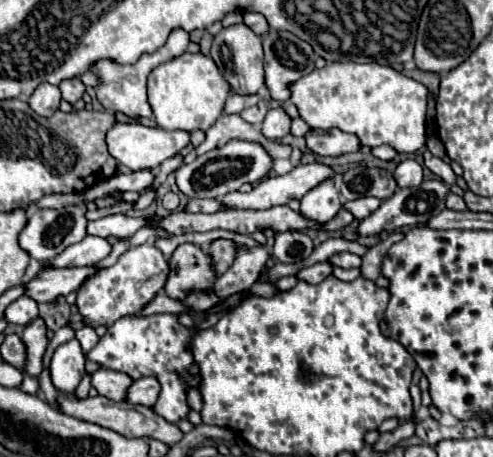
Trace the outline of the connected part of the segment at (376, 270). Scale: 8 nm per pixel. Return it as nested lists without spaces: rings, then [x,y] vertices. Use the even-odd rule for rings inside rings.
[[[391,233],[385,241],[381,241],[379,245],[375,247],[369,247],[367,255],[363,257],[363,265],[361,265],[361,273],[365,279],[371,279],[371,281],[377,281],[377,277],[381,275],[381,261],[383,261],[383,255],[389,251],[389,247],[397,241],[403,239],[403,233]]]

